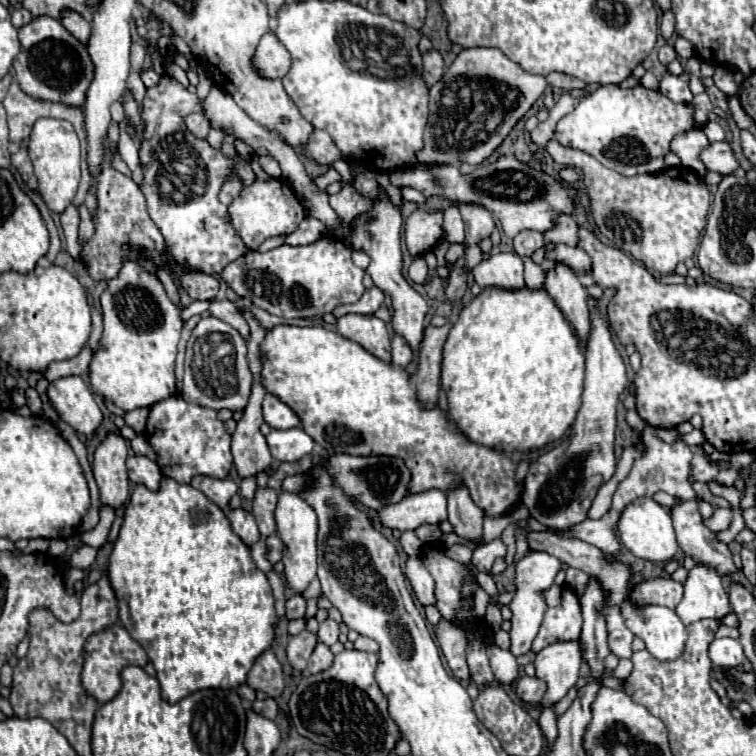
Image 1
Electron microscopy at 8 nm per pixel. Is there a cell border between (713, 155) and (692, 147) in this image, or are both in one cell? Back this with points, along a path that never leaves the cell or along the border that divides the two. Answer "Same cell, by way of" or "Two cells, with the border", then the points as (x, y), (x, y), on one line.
Two cells, with the border (709, 171), (706, 168), (704, 162), (702, 162), (700, 154), (702, 154), (702, 152), (706, 150), (706, 148), (710, 146), (711, 143)

